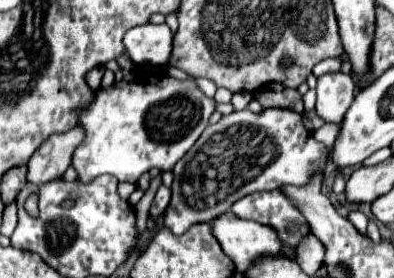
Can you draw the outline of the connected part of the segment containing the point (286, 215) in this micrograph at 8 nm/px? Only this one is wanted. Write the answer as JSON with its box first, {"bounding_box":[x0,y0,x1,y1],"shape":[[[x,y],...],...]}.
{"bounding_box":[232,189,310,247],"shape":[[[282,189],[242,197],[236,201],[236,205],[232,205],[232,213],[240,219],[252,219],[272,227],[288,247],[292,245],[292,237],[296,237],[296,233],[298,245],[310,233],[302,211],[282,193]]]}

